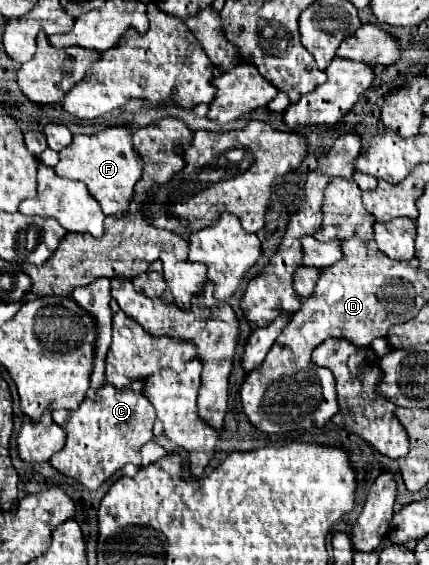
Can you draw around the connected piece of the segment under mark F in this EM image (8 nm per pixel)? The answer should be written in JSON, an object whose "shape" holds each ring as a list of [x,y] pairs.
{"shape":[[[108,126],[96,134],[76,134],[72,144],[60,150],[60,162],[54,170],[62,178],[84,182],[106,214],[124,214],[144,168],[132,144],[132,134],[130,126]]]}

